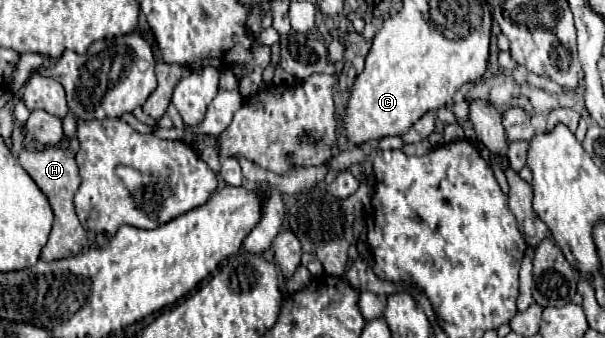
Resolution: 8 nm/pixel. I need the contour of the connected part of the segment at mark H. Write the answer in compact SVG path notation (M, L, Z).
M49 147L49 149L43 149L43 151L21 151L19 153L19 163L33 177L33 181L39 185L39 189L47 195L47 199L53 207L53 213L55 213L53 231L49 235L47 245L41 251L41 257L45 261L55 261L55 259L77 255L85 247L89 247L87 231L79 223L79 219L75 215L75 205L73 205L73 197L75 197L75 193L79 189L79 183L81 183L79 169L77 169L77 163L75 163L75 153L69 151L69 149L61 149L61 147Z

